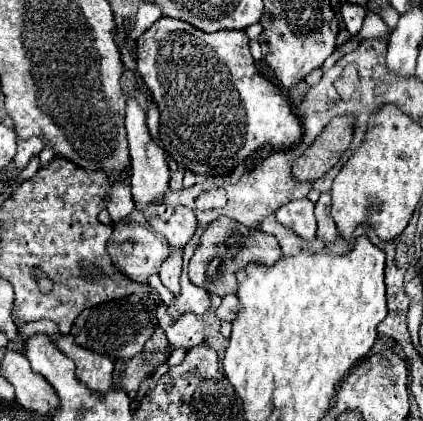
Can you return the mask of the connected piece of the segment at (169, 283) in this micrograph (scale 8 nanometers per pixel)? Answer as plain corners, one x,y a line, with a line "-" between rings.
174,251
160,267
160,279
162,283
172,291
174,297
180,293
180,273
182,273
182,253

